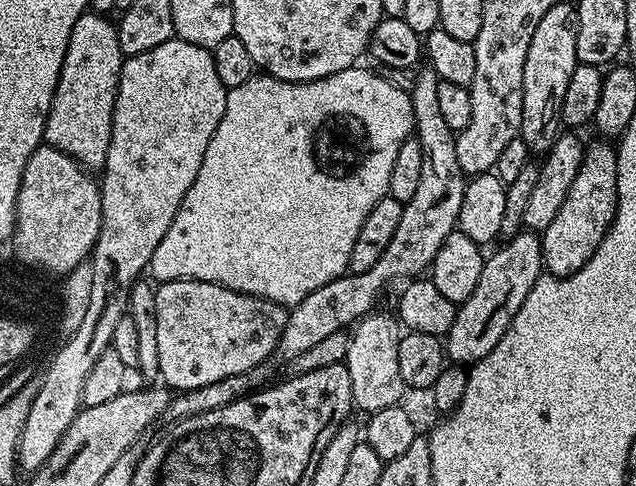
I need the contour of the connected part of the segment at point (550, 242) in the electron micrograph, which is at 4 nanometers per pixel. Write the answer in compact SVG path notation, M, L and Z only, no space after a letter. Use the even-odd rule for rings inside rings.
M600 139L597 145L589 144L584 150L582 167L566 195L554 223L542 230L540 251L544 254L544 269L553 277L566 278L577 273L594 255L598 243L606 235L616 214L616 149Z

